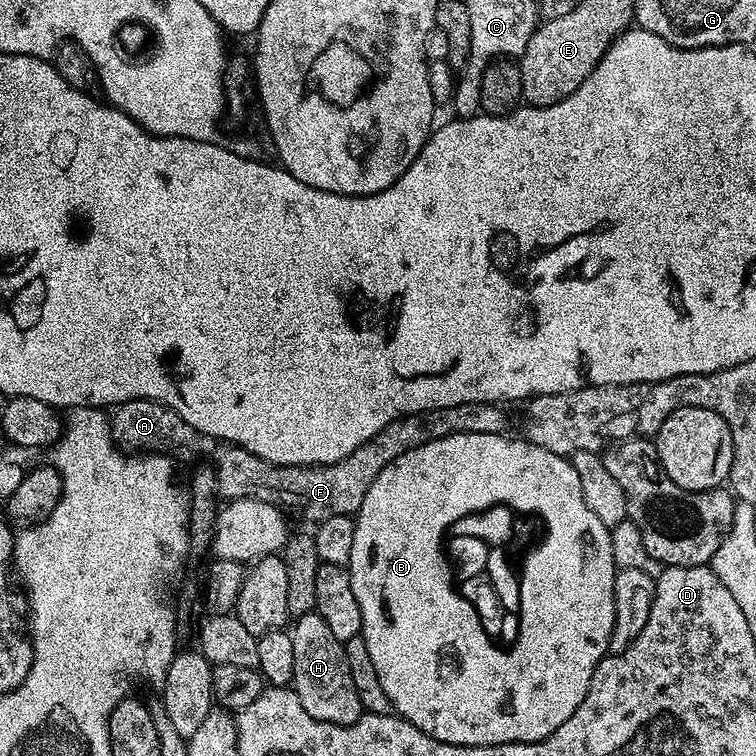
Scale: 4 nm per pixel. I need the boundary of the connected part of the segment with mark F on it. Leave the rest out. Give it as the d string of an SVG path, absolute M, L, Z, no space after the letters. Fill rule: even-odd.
M466 402L462 406L446 406L427 415L403 416L390 422L374 438L370 438L354 454L342 458L333 464L313 464L310 468L302 466L282 466L271 464L258 458L250 450L235 446L220 446L210 458L215 468L217 490L225 501L230 500L265 500L274 504L285 513L297 512L304 520L319 522L335 516L355 517L362 506L366 490L390 466L394 458L422 446L424 441L446 438L450 434L501 434L508 424L508 416L499 403L479 404Z

